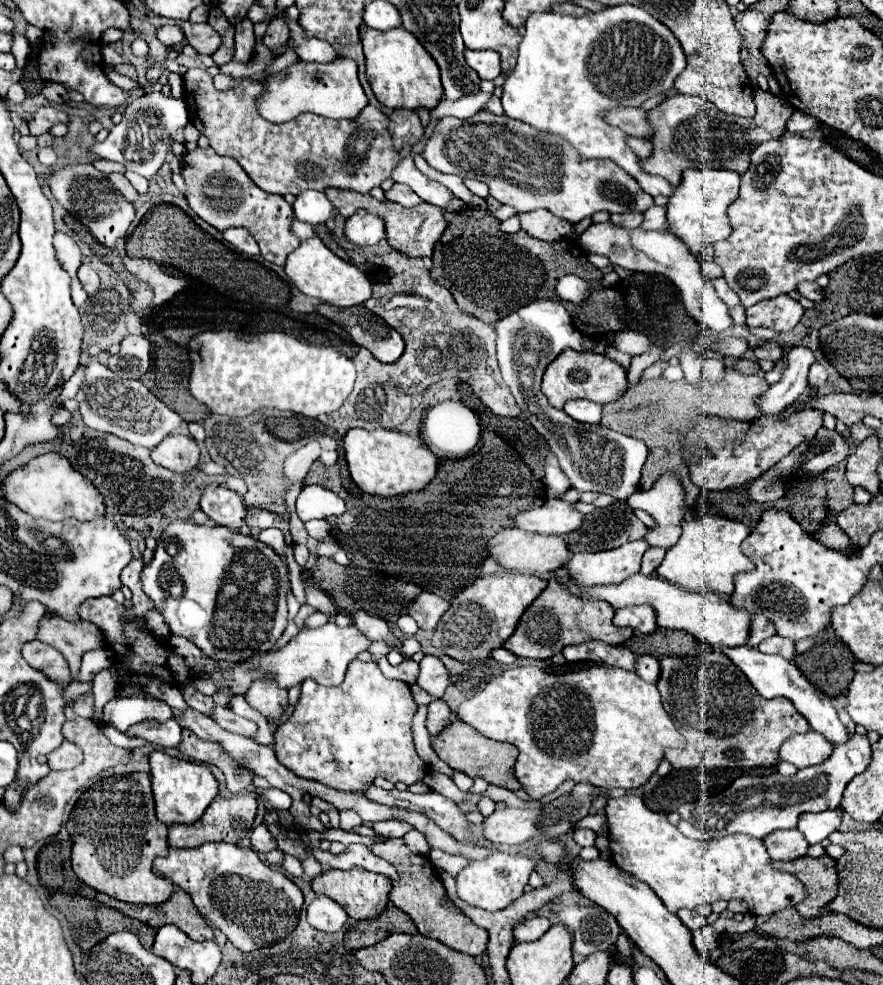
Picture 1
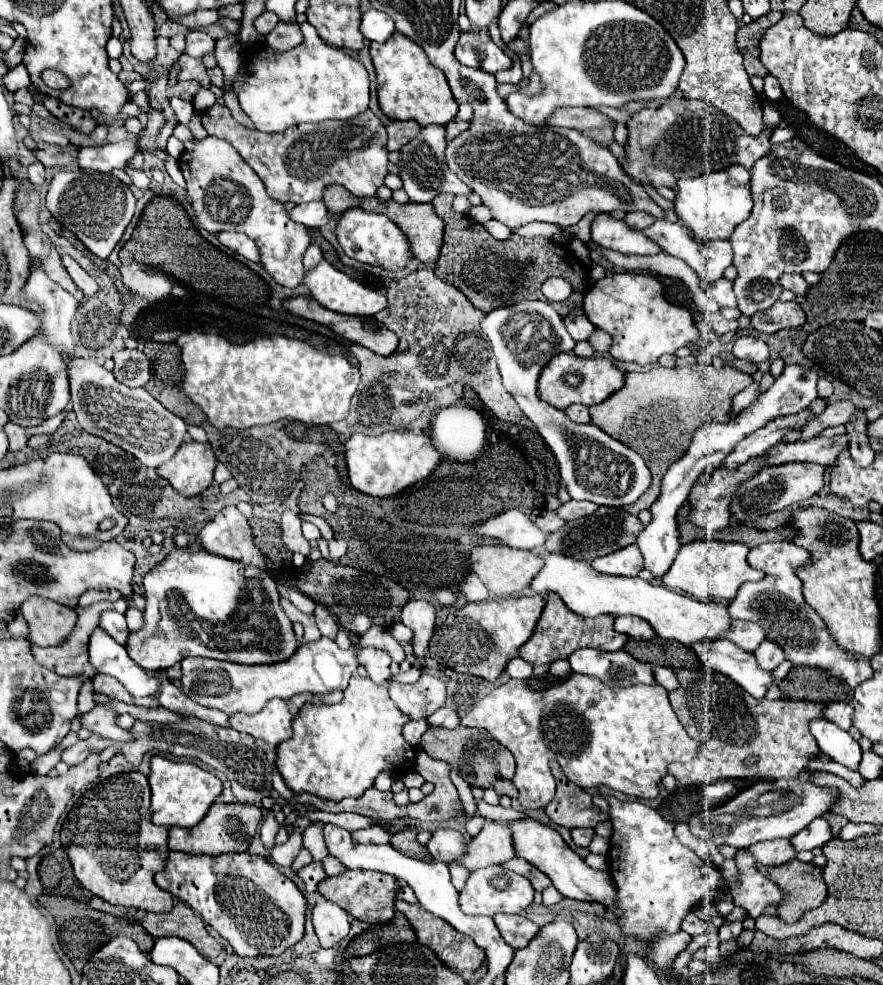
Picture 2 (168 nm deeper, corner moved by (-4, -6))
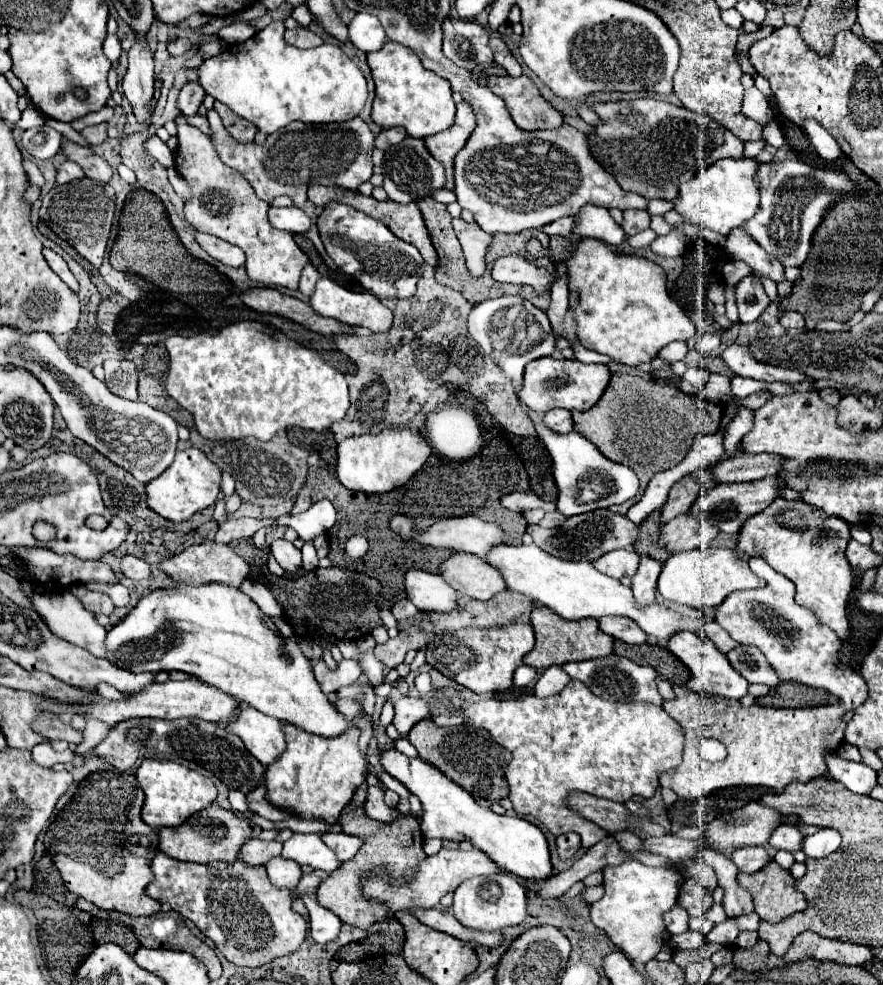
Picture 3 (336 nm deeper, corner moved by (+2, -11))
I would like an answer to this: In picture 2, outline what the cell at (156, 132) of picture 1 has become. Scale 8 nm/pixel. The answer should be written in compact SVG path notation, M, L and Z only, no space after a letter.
M134 142L106 144L100 148L80 148L78 166L82 170L112 172L114 168L124 168L128 164L128 160L138 152L140 152L140 148Z

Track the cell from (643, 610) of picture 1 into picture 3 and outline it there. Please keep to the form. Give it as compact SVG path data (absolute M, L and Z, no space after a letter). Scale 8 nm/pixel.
M602 617L600 629L612 635L614 639L620 639L630 645L642 645L648 639L648 635L632 619L626 619L626 617Z

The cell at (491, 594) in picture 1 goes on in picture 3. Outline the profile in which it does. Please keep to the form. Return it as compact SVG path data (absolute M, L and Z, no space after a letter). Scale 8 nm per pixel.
M512 621L510 625L500 625L494 629L458 629L454 633L440 633L426 647L426 663L438 669L442 675L454 679L456 683L472 689L474 693L494 693L506 691L512 687L512 673L518 665L522 665L522 657L534 647L534 629L530 623Z

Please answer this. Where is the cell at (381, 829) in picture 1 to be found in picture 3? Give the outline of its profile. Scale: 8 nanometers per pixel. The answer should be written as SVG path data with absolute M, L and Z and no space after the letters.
M344 831L340 833L326 833L322 835L322 841L336 851L338 859L340 861L348 861L356 855L356 851L362 847L362 837L356 837L356 835L348 835Z

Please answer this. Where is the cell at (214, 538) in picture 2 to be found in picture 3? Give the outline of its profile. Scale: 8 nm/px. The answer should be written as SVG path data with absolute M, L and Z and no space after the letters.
M204 541L202 545L190 545L186 547L180 555L174 555L170 559L166 559L160 569L164 573L168 573L174 581L186 581L190 585L202 585L202 583L226 583L226 585L234 585L240 587L248 575L250 575L250 565L246 559L242 559L228 543L218 543L218 541Z

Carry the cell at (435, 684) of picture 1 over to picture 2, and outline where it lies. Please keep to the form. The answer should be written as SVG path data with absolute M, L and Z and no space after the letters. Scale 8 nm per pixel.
M422 674L414 684L390 682L390 696L410 720L420 720L444 706L446 686L438 676Z

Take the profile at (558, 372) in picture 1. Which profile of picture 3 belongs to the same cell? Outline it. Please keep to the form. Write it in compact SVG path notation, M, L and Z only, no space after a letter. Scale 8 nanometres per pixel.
M540 357L526 365L524 383L518 391L520 401L534 413L542 415L554 407L586 411L596 405L596 401L606 391L612 373L606 365L584 365L576 359L558 359L558 357Z

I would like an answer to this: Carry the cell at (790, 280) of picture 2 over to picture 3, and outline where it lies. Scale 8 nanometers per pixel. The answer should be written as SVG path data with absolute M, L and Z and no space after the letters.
M740 227L734 229L728 237L726 237L726 251L730 255L730 259L740 259L744 263L748 263L752 267L752 271L760 273L762 277L772 279L774 283L780 283L784 279L784 267L772 257L768 255L750 235L746 235Z

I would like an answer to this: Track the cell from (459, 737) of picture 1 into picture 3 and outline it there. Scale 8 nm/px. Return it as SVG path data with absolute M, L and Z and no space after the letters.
M424 719L410 729L408 741L416 747L416 751L424 761L438 767L448 779L458 783L476 799L482 797L488 801L500 801L502 797L508 797L508 783L504 771L506 771L506 757L510 757L510 753L502 749L498 743L494 743L488 731L464 725L436 727L434 721Z

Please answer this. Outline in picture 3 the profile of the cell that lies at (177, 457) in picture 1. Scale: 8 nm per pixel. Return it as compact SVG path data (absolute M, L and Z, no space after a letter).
M194 447L178 451L170 469L166 469L162 477L156 477L146 485L150 509L166 517L168 521L190 519L194 513L210 507L218 499L218 493L220 493L220 469L200 449Z

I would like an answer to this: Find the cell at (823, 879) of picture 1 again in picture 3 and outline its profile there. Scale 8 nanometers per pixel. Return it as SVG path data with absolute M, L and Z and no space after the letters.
M776 861L752 875L740 873L738 883L752 893L754 911L768 923L778 923L808 905L806 897L796 889L796 879Z

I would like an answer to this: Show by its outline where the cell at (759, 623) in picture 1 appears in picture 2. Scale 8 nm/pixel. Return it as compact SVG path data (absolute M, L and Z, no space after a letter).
M732 620L728 632L726 632L726 638L730 642L734 642L736 646L740 646L742 650L746 652L754 652L754 648L766 640L764 636L764 630L758 626L758 624L752 624L752 622L744 622L744 620Z

